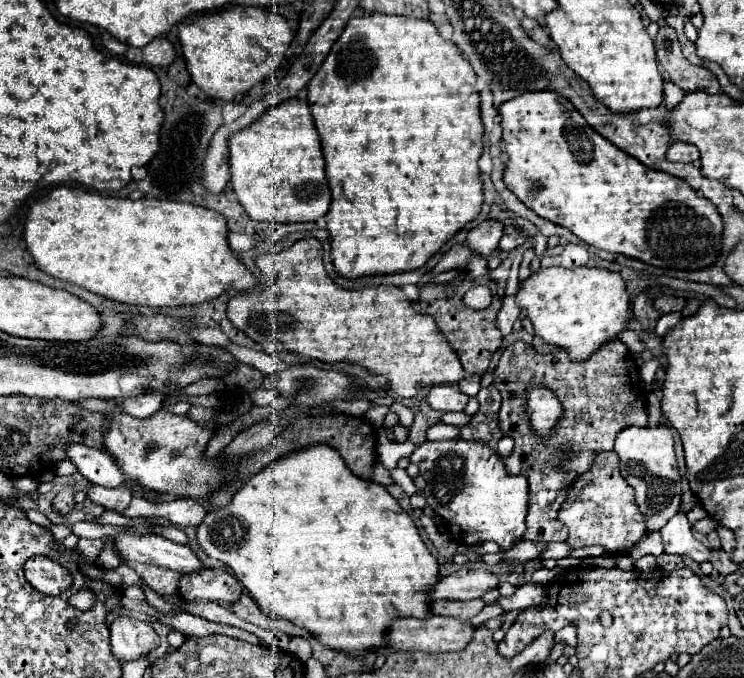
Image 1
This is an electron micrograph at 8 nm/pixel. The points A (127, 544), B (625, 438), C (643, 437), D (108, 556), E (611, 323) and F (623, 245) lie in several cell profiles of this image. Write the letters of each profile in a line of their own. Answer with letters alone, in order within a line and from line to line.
A
B C
D
E
F

